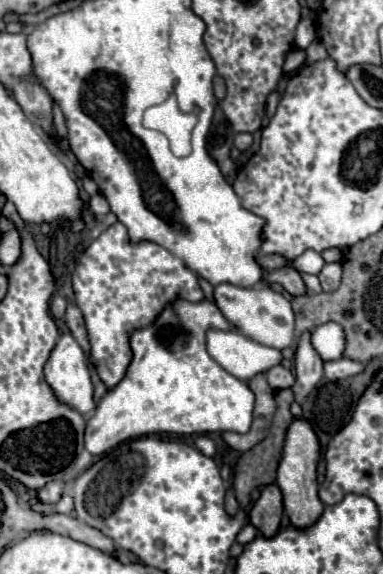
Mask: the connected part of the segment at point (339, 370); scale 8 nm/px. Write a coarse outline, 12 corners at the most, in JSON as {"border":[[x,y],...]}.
{"border":[[342,357],[324,363],[324,377],[346,379],[364,369],[364,363]]}

